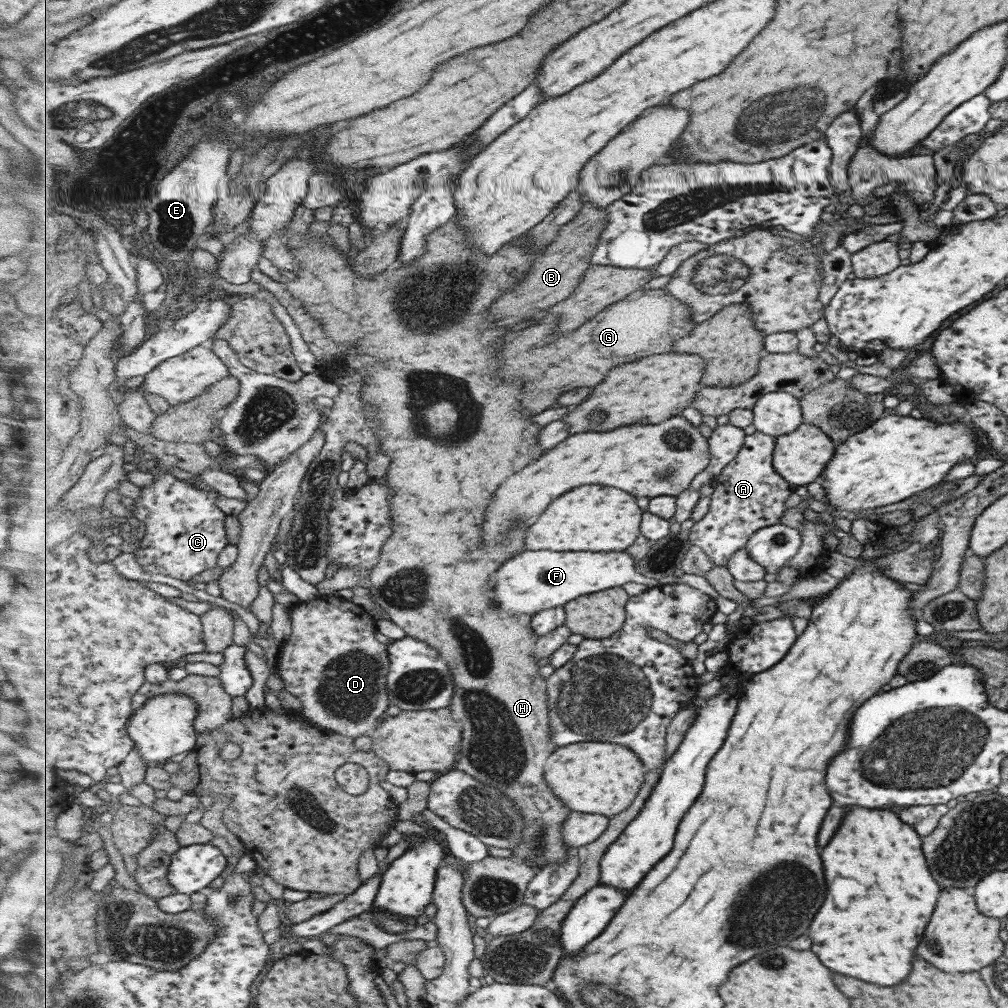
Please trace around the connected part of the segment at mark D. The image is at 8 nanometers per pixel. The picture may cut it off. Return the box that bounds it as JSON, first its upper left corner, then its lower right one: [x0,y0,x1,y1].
[279,595,391,739]

